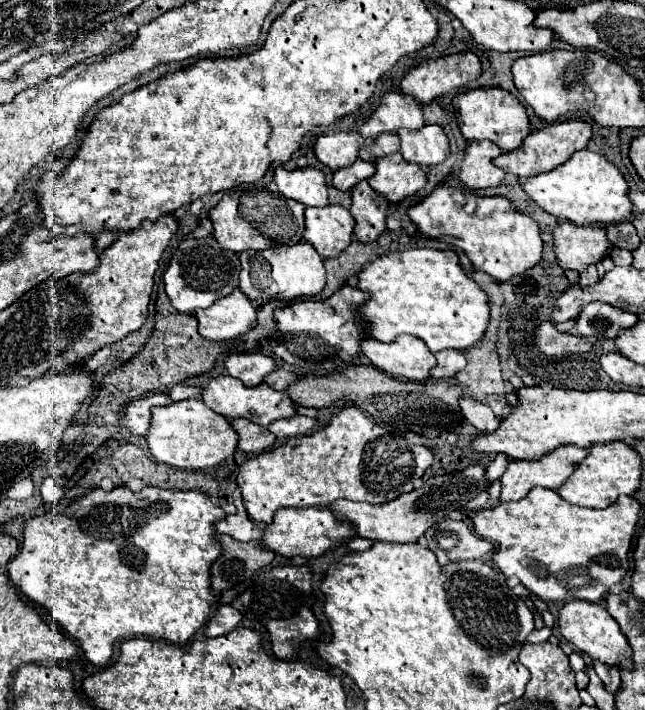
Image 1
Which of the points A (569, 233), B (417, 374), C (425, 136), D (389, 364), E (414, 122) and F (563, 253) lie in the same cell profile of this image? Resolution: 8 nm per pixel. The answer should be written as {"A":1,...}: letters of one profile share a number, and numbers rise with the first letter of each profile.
{"A":1,"B":2,"C":3,"D":2,"E":4,"F":1}

